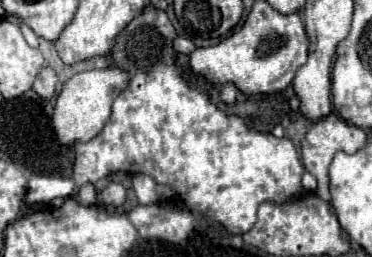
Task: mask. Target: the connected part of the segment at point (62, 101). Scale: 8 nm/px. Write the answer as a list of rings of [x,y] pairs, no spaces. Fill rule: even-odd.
[[[106,66],[100,70],[88,70],[80,72],[74,78],[70,78],[64,86],[62,92],[56,98],[56,108],[52,116],[52,126],[56,130],[56,136],[62,144],[72,144],[72,142],[86,142],[94,138],[110,120],[110,110],[114,98],[128,88],[130,74],[118,66]]]

